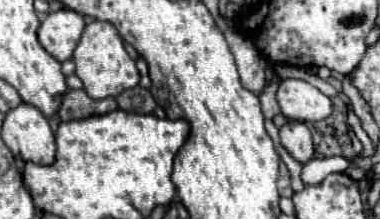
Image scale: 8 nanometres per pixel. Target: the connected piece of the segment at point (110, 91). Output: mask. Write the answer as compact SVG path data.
M93 20L85 26L83 36L73 52L73 62L77 66L75 74L81 78L85 92L95 100L117 96L123 90L129 90L139 84L139 72L135 68L135 60L131 60L131 56L125 52L123 40L111 22Z

